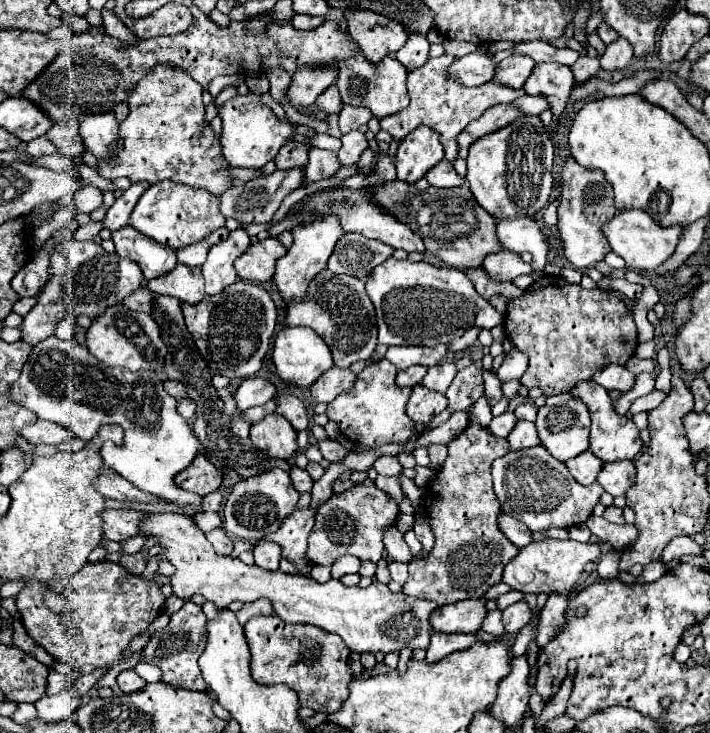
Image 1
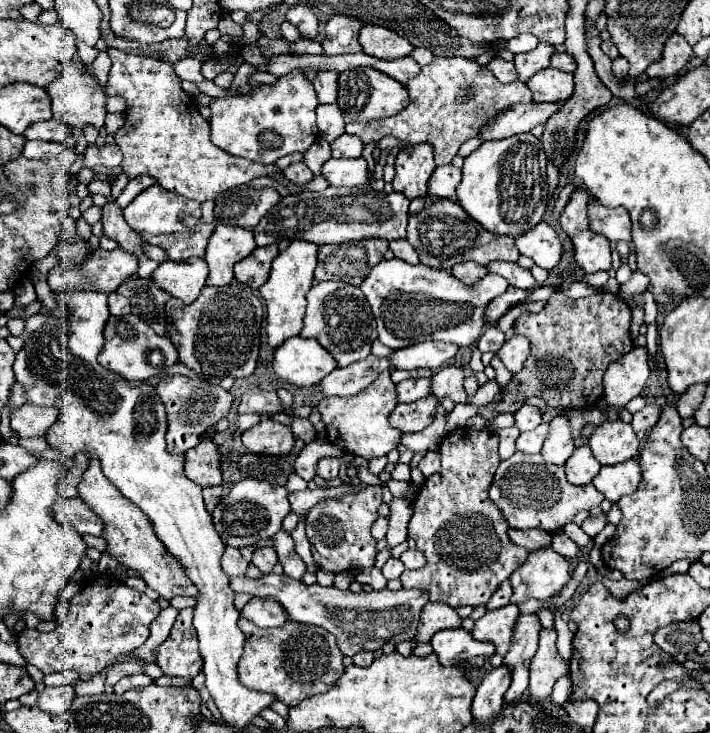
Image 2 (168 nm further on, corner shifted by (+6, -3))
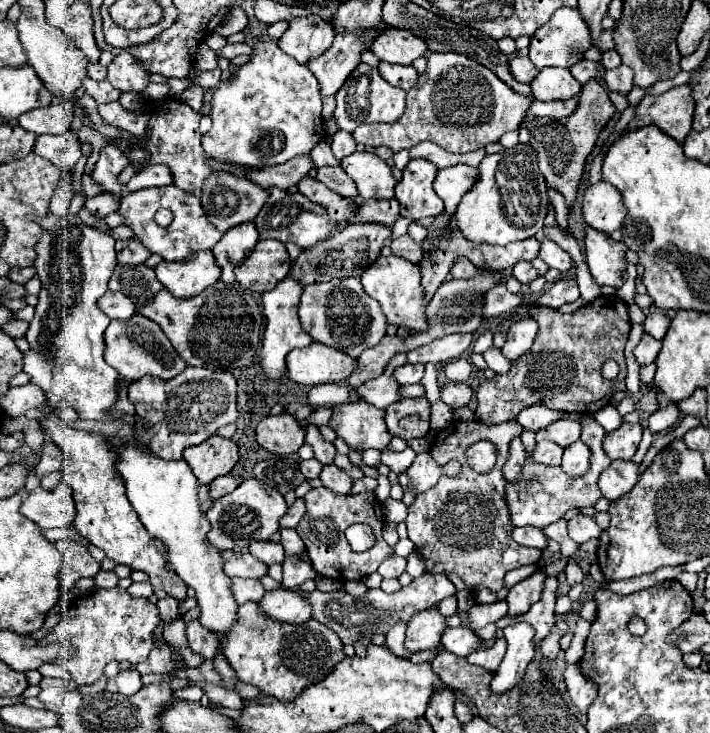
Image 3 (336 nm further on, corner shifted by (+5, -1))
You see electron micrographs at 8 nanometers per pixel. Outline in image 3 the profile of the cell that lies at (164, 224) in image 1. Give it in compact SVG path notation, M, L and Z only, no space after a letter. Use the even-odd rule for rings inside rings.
M174 185L140 189L140 191L134 191L134 193L126 193L120 201L118 211L124 217L124 225L134 231L134 237L138 241L142 241L142 245L146 249L162 255L166 261L182 261L196 251L212 249L222 237L222 233L208 221L200 199L192 193L186 193L178 187L174 187ZM162 207L168 207L174 213L174 221L168 227L160 227L154 221L156 211L162 209Z

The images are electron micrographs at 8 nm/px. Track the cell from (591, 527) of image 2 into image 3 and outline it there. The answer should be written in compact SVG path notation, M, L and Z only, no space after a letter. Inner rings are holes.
M576 515L568 521L568 535L580 545L586 543L590 539L598 539L602 533L602 529L598 527L598 523L594 521L594 517L590 515Z

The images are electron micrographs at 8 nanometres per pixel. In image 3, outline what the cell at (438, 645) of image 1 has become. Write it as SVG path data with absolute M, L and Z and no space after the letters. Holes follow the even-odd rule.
M448 627L442 633L442 647L458 657L468 657L472 651L480 649L480 637L464 627Z

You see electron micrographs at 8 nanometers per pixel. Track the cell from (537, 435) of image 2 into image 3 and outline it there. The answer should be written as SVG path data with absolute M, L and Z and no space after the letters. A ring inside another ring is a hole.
M558 419L550 423L550 427L536 433L536 441L544 441L544 439L550 439L562 447L568 447L580 439L580 423L572 419Z

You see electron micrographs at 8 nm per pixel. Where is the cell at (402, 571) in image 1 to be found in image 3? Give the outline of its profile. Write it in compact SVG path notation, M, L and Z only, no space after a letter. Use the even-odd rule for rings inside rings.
M392 553L390 557L386 557L386 559L380 563L378 573L380 573L382 577L400 577L400 575L404 573L404 569L406 569L406 559L400 557L400 555L396 555L396 553Z

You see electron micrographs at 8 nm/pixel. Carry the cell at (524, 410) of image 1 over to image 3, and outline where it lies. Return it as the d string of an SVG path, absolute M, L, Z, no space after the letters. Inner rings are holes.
M538 403L538 405L530 405L530 407L522 409L516 419L518 419L518 423L522 427L526 427L526 429L530 429L530 431L536 433L536 431L540 431L542 427L548 427L550 423L554 423L560 417L564 417L560 411L548 409L542 403Z

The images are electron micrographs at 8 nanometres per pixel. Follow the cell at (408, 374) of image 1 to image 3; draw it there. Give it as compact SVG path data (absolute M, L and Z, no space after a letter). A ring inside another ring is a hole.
M408 363L408 365L402 365L402 367L396 367L394 371L394 377L398 379L398 383L402 385L410 385L410 383L420 383L424 375L424 365L422 363Z

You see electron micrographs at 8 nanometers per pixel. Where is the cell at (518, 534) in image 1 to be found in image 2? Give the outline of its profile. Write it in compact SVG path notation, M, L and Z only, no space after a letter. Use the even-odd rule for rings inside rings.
M509 529L509 539L511 539L515 545L525 547L527 551L545 549L545 547L551 545L551 535L545 533L543 529L529 529L529 531Z

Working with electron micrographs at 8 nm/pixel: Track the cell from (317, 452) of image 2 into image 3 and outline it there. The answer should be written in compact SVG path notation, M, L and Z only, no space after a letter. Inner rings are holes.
M315 458L300 461L299 467L306 479L316 479L322 471L322 463L318 463Z

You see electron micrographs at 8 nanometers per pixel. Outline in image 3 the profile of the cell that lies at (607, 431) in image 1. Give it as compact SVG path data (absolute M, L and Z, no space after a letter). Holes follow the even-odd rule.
M622 423L618 429L606 433L602 447L610 459L632 459L642 439L642 425Z

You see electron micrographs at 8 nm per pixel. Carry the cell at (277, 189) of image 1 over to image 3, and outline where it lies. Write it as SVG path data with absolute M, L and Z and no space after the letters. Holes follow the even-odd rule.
M218 171L216 175L212 175L202 187L202 207L206 209L206 215L210 213L210 217L208 217L210 223L222 233L226 233L228 229L232 229L240 223L252 221L258 215L258 211L264 207L268 197L270 197L268 189L262 189L248 179L236 177L226 171Z

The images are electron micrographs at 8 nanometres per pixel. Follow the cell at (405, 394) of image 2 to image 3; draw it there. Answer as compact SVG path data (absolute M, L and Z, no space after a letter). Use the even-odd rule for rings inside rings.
M382 373L376 379L366 381L360 389L358 389L360 399L366 399L368 403L372 403L374 407L386 409L392 403L400 401L400 383L394 379L394 375L386 375Z

